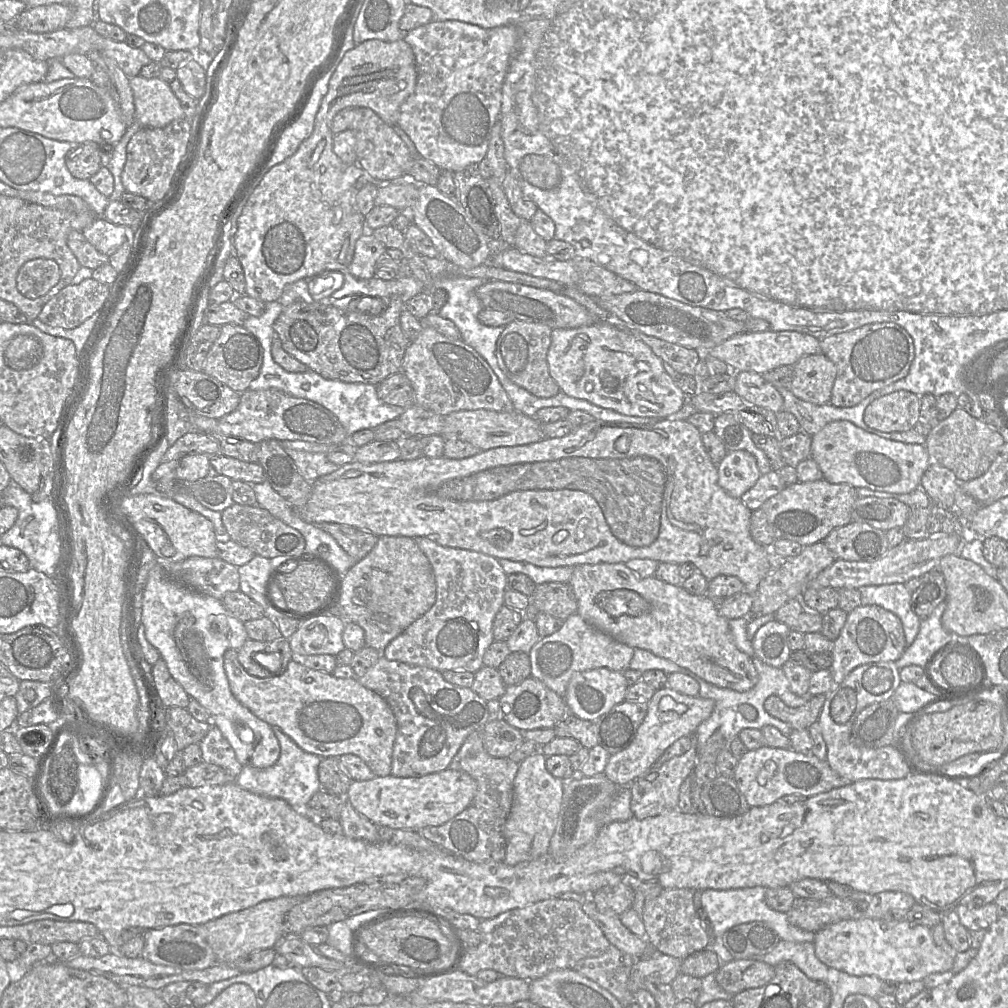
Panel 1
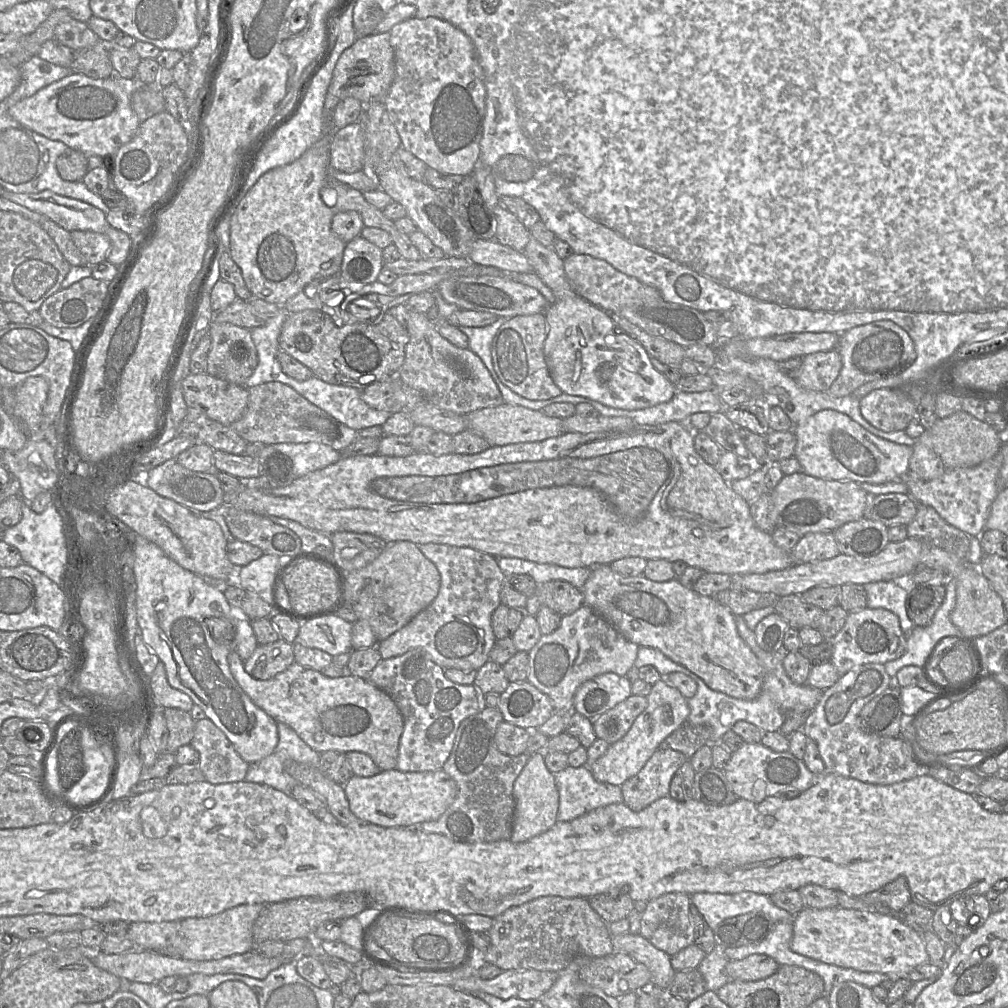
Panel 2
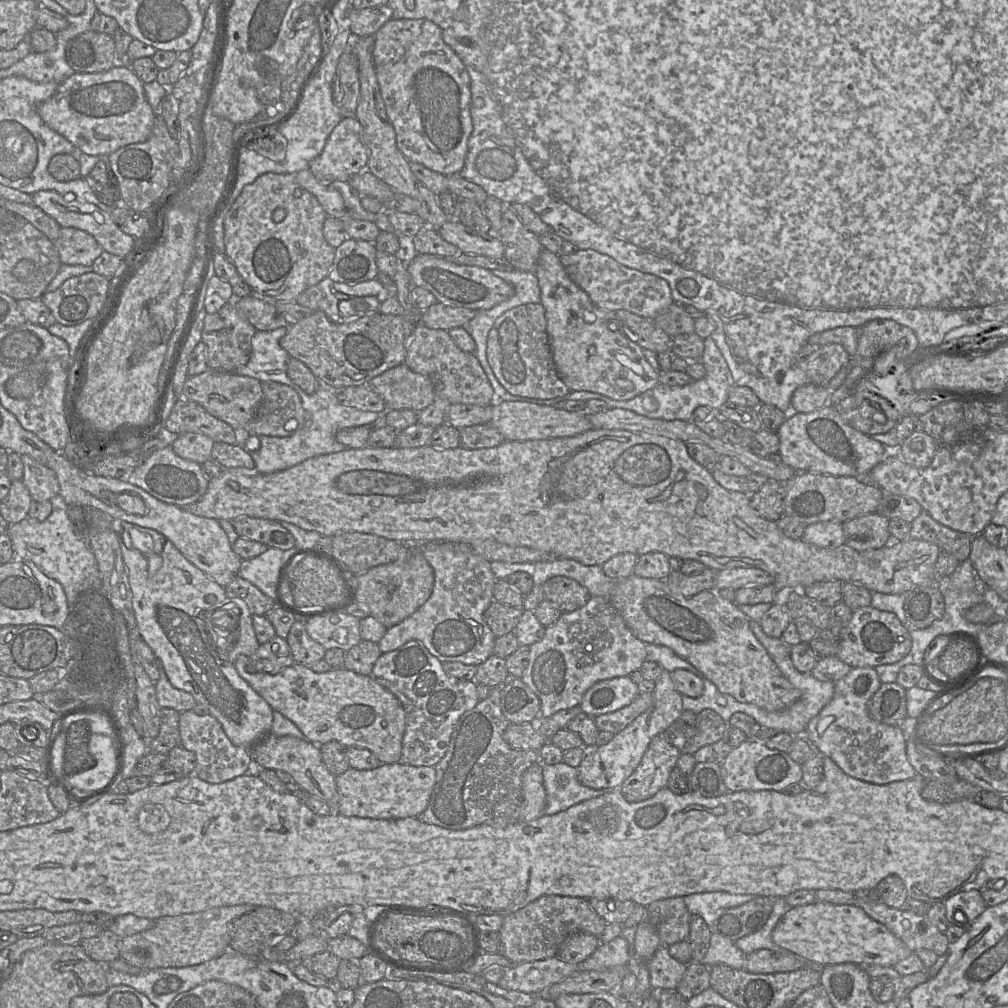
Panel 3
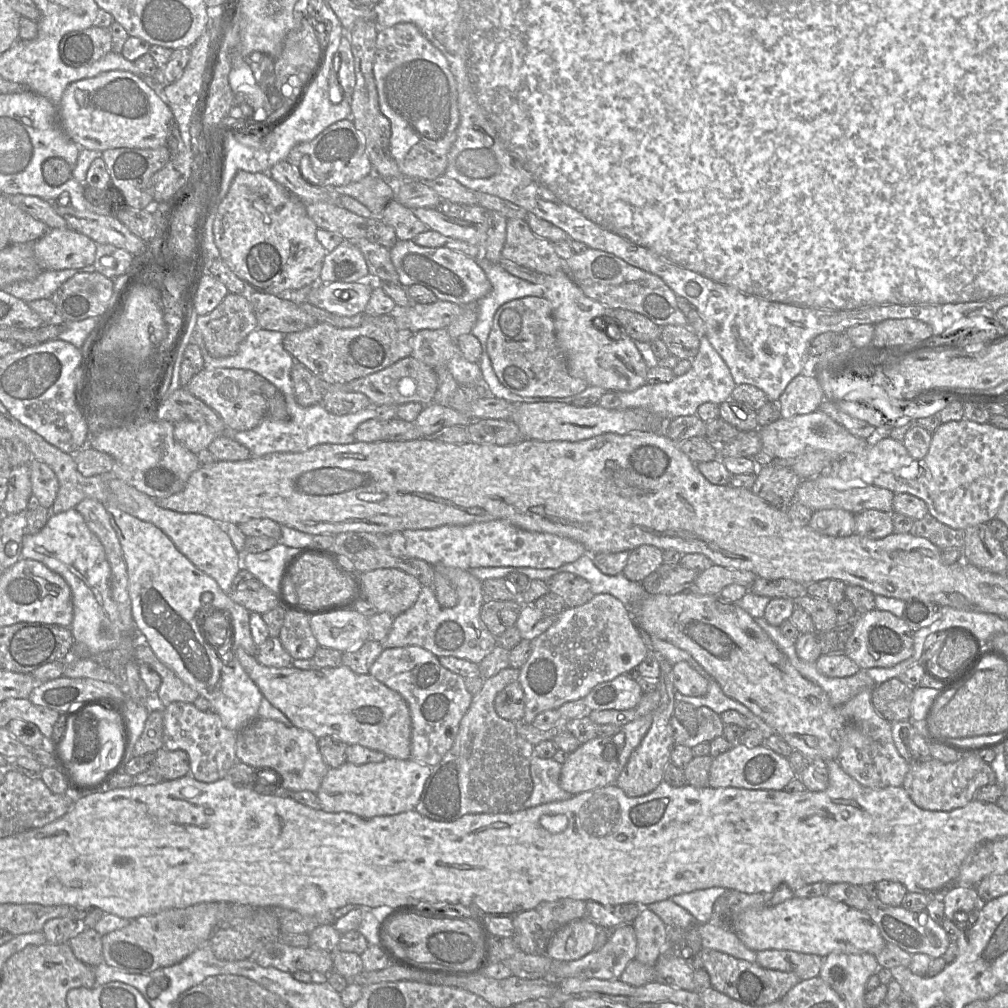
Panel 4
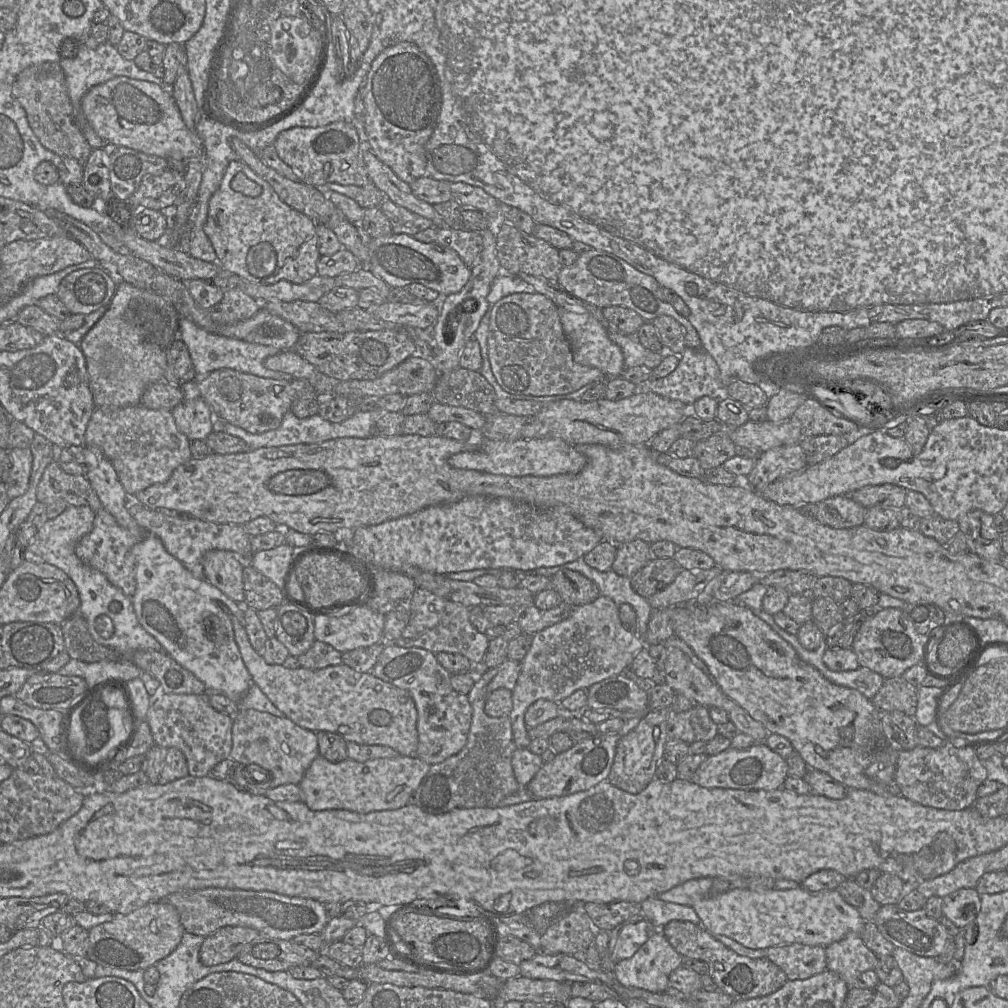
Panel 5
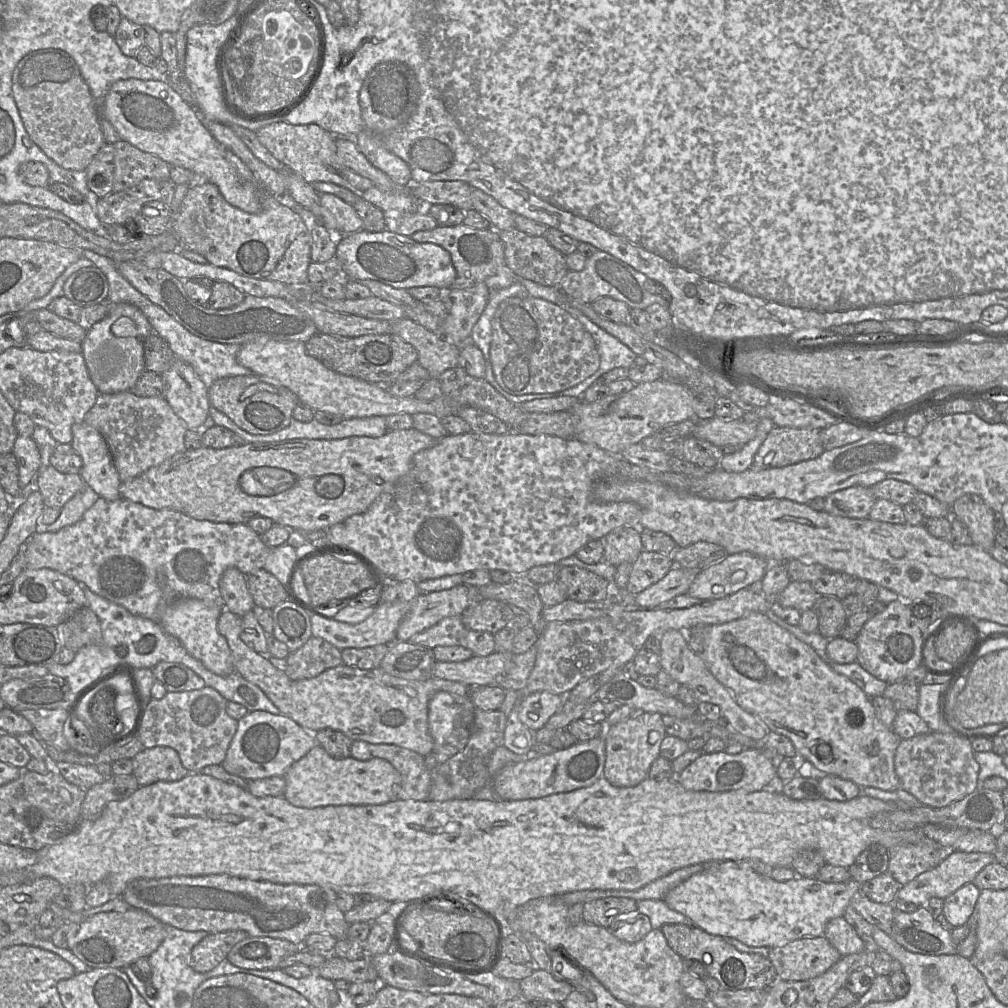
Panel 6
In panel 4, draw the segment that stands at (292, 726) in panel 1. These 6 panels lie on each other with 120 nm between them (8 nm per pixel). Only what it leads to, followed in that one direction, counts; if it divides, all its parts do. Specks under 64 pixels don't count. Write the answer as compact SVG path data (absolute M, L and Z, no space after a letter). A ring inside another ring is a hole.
M238 647L236 657L239 663L258 686L262 695L282 713L295 727L307 730L317 739L335 736L347 745L358 744L382 752L386 757L407 760L411 758L412 720L407 702L396 691L388 688L370 674L354 673L347 666L301 670L293 666L275 668L259 663L255 654L249 654Z

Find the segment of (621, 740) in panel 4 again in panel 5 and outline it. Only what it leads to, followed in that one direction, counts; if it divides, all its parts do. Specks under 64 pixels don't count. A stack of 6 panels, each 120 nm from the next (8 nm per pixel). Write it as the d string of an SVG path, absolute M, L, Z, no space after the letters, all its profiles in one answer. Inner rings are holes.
M628 727L616 733L597 734L593 738L575 743L568 750L558 753L546 762L527 785L533 799L544 799L571 795L588 790L603 780L607 780L613 764L616 746Z

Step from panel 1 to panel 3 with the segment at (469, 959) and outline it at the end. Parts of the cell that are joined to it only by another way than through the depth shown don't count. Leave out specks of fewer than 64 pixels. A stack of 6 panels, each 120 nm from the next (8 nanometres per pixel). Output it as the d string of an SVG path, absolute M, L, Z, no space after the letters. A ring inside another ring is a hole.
M547 895L505 916L499 931L501 954L513 964L556 957L562 942L575 932L587 932L600 939L607 923L581 897Z

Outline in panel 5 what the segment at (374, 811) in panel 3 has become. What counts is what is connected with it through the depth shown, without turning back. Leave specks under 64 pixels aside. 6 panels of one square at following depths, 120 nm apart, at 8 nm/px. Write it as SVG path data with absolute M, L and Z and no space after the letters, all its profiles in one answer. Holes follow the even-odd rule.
M398 756L357 762L347 758L332 763L316 757L298 784L303 802L310 810L344 809L361 814L396 810L406 806L412 794L428 774L431 765L418 757Z

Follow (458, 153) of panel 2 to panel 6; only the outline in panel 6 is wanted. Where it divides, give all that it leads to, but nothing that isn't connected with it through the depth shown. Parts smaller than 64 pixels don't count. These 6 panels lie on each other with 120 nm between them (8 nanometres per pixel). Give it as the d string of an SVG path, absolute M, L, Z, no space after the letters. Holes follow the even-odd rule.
M398 61L376 65L368 73L360 90L359 104L365 128L353 139L371 164L386 173L399 188L411 188L411 171L404 160L386 148L384 136L407 122L416 110L418 98L417 78L405 64Z

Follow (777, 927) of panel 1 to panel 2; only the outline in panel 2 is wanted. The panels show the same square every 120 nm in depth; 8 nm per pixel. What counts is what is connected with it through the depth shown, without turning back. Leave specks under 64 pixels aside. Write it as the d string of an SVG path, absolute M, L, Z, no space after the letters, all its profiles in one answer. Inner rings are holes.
M699 892L690 895L705 921L714 930L723 920L749 912L763 912L773 922L792 921L794 916L776 906L770 896L754 892L736 894Z

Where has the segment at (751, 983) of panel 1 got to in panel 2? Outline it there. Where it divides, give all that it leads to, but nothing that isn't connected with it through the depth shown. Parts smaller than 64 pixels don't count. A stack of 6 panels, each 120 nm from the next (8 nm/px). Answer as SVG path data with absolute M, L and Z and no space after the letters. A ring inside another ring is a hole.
M753 954L744 959L730 960L726 972L731 980L757 981L770 977L780 965L765 954Z

